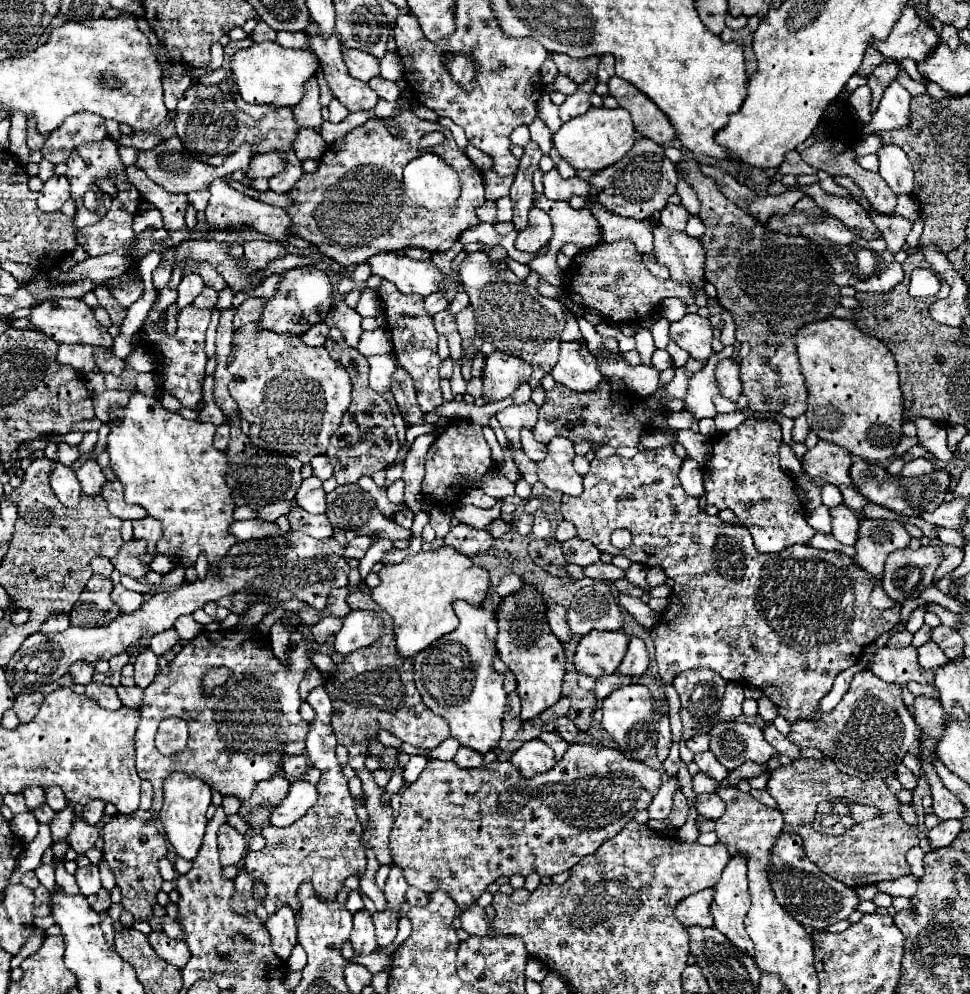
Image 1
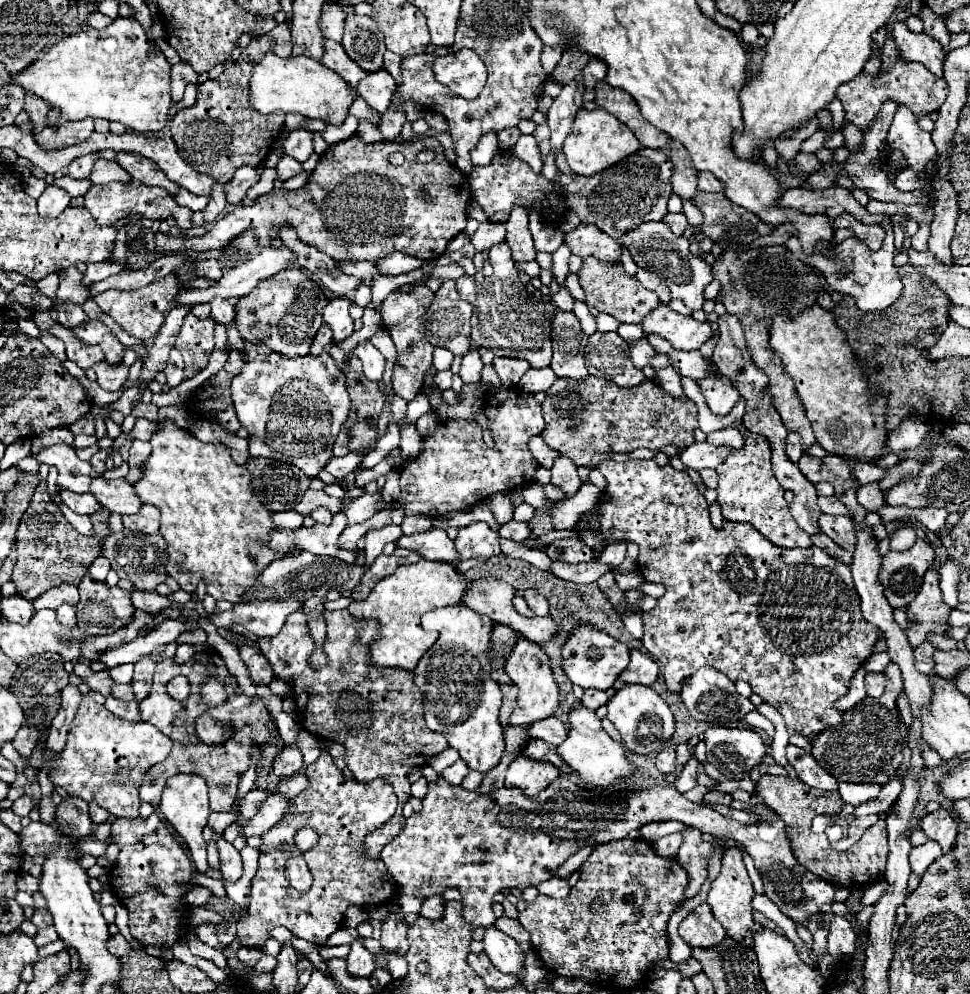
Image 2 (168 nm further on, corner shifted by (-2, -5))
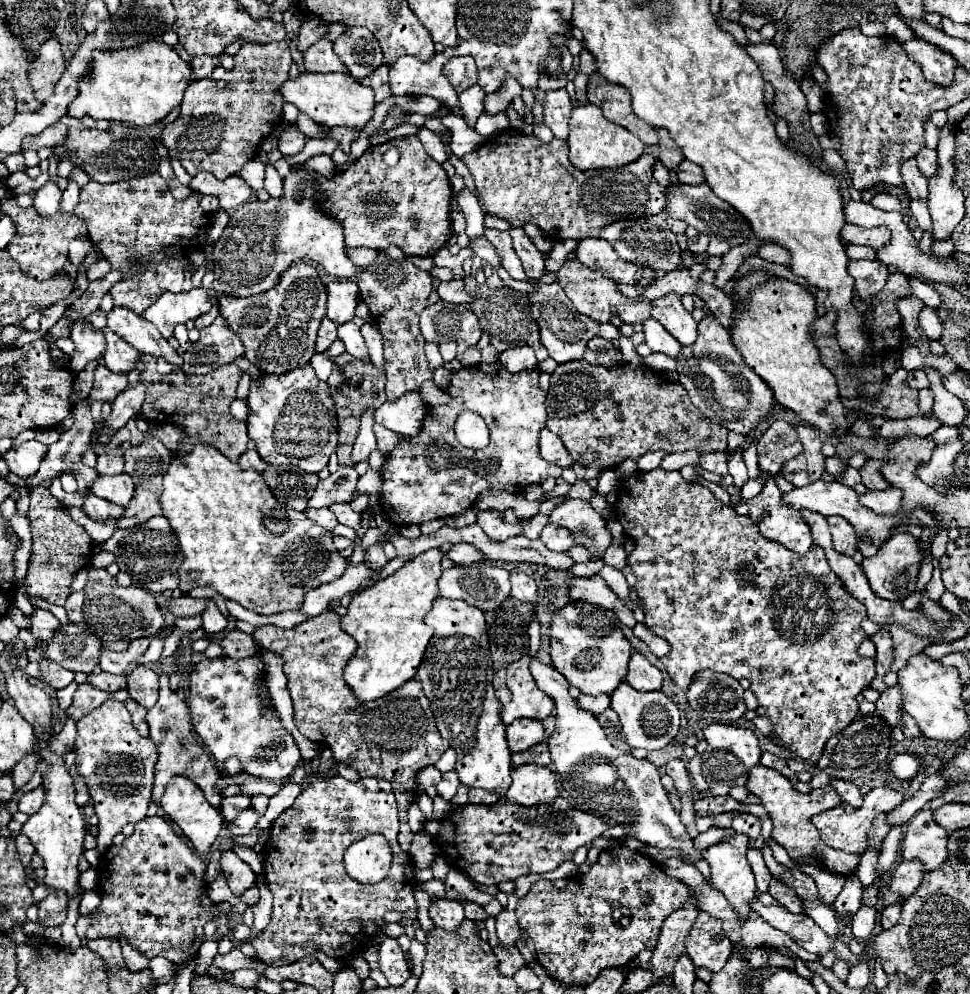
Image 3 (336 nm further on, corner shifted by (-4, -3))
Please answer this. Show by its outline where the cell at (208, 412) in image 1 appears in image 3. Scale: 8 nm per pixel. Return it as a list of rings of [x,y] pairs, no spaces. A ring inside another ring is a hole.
[[[148,435],[144,443],[132,445],[124,453],[124,473],[128,473],[134,479],[136,493],[134,493],[130,505],[126,507],[124,517],[118,519],[118,527],[136,527],[136,525],[142,525],[142,523],[146,523],[148,519],[152,519],[156,515],[162,515],[162,509],[158,505],[158,497],[162,493],[162,477],[164,477],[170,461],[172,461],[170,451],[162,445],[160,439],[156,439],[152,435]]]

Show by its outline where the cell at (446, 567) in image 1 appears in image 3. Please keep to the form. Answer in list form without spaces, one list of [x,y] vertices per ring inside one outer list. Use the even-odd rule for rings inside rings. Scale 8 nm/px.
[[[430,549],[350,601],[348,613],[342,617],[342,629],[356,639],[358,649],[344,669],[344,681],[348,681],[360,701],[380,699],[416,675],[434,633],[426,629],[424,617],[438,597],[442,557],[440,549]]]

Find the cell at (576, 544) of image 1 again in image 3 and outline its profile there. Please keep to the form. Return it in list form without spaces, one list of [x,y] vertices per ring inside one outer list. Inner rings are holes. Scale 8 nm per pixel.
[[[546,525],[542,529],[542,535],[540,535],[542,543],[550,549],[550,551],[556,551],[556,553],[562,553],[562,551],[568,551],[576,545],[574,541],[574,535],[572,531],[564,529],[564,527],[556,527],[556,525]]]

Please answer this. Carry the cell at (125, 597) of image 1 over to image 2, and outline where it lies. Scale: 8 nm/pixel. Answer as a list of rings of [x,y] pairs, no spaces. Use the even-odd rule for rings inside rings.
[[[134,591],[132,593],[132,603],[134,603],[136,609],[152,613],[152,615],[160,615],[174,605],[170,597],[162,597],[154,591]]]

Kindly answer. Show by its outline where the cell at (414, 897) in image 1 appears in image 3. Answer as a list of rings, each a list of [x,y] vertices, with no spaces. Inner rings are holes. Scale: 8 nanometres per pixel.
[[[436,899],[432,905],[430,905],[430,919],[434,921],[434,925],[446,929],[446,931],[452,931],[452,929],[458,929],[458,925],[462,923],[464,919],[464,909],[458,901],[452,901],[452,899]]]

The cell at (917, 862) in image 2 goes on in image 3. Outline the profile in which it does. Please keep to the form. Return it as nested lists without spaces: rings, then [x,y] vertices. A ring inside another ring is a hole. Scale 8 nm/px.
[[[912,859],[912,861],[900,861],[896,871],[892,873],[892,881],[890,881],[890,887],[892,891],[896,891],[902,899],[910,897],[922,883],[926,871],[924,871],[924,865],[922,861],[918,859]]]

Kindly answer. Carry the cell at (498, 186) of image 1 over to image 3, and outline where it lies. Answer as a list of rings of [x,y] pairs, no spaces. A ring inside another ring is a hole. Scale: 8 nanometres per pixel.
[[[508,129],[494,139],[486,141],[480,149],[466,153],[462,157],[466,167],[470,169],[470,175],[474,177],[478,201],[482,211],[494,217],[500,217],[508,221],[510,225],[526,225],[534,223],[538,225],[546,235],[554,239],[582,239],[582,237],[598,237],[600,231],[606,225],[612,225],[622,219],[638,219],[648,215],[658,215],[666,207],[666,195],[658,181],[654,179],[652,171],[658,161],[654,155],[640,155],[636,161],[614,167],[614,169],[590,169],[590,171],[578,171],[572,167],[572,163],[566,157],[566,143],[560,139],[554,139],[552,143],[542,143],[534,135],[524,135],[522,131]]]

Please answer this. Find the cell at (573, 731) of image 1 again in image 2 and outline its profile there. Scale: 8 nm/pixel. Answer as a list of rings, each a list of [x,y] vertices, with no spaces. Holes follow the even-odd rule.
[[[554,715],[528,725],[528,731],[530,731],[532,739],[542,739],[542,741],[548,741],[552,745],[558,745],[558,743],[562,743],[566,739],[566,727]]]

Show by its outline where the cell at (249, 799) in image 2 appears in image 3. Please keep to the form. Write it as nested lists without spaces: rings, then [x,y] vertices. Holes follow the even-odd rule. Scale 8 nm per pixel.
[[[232,795],[232,797],[224,797],[220,811],[226,821],[232,821],[236,815],[240,815],[242,811],[246,811],[250,807],[252,807],[252,803],[250,803],[248,795]]]

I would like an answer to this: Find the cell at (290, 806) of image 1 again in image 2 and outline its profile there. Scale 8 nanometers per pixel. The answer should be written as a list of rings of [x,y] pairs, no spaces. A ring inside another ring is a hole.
[[[276,793],[270,795],[270,799],[266,799],[266,803],[262,803],[258,813],[252,819],[242,823],[242,835],[244,837],[252,837],[252,835],[262,837],[274,823],[278,823],[284,817],[288,807],[290,807],[288,799],[284,799]]]

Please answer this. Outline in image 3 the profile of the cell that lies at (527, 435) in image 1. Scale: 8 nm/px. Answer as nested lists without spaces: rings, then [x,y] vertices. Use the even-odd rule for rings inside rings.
[[[548,429],[540,431],[540,443],[538,445],[540,445],[540,457],[544,461],[560,465],[560,467],[570,467],[572,465],[572,457],[568,455],[564,443],[554,433],[550,433]]]

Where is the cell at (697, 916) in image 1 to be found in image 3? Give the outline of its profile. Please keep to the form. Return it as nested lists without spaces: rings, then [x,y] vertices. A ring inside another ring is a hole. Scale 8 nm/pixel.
[[[700,911],[694,927],[686,937],[686,953],[694,965],[706,967],[710,971],[720,971],[732,951],[732,941],[722,933],[720,919]]]

